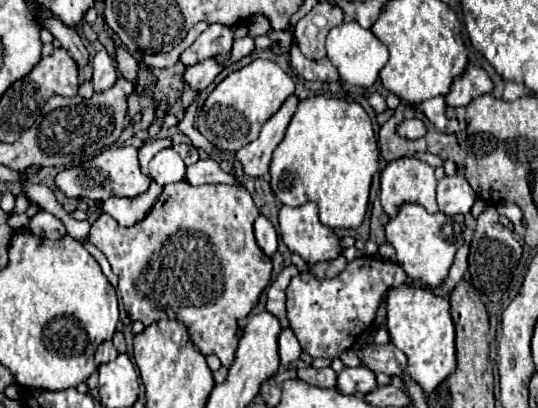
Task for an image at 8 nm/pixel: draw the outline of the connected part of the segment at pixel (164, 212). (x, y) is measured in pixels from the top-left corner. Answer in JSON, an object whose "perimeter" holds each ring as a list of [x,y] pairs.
{"perimeter":[[[180,181],[176,185],[166,185],[164,191],[162,191],[162,195],[154,203],[152,211],[142,221],[138,221],[132,227],[122,227],[110,215],[102,213],[94,221],[88,239],[90,239],[90,243],[94,247],[98,247],[106,255],[106,259],[112,265],[112,271],[118,275],[118,279],[120,279],[120,283],[118,283],[120,299],[122,299],[126,311],[130,313],[130,317],[134,321],[140,319],[144,325],[150,325],[150,323],[154,323],[158,319],[164,319],[164,317],[172,319],[174,317],[174,319],[182,321],[190,329],[190,335],[192,335],[196,347],[202,351],[202,355],[216,355],[222,361],[224,367],[230,367],[234,363],[236,349],[238,349],[238,337],[236,337],[238,317],[246,317],[252,311],[252,307],[258,303],[258,297],[260,297],[262,289],[268,285],[270,273],[272,273],[272,261],[270,261],[270,257],[266,257],[262,253],[262,249],[256,245],[256,241],[254,241],[252,225],[254,225],[256,217],[258,217],[258,209],[256,209],[256,205],[254,205],[254,201],[252,201],[252,197],[250,197],[250,193],[248,193],[248,189],[244,185],[200,185],[200,187],[192,187],[188,181]]]}

